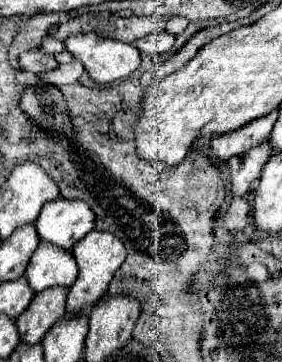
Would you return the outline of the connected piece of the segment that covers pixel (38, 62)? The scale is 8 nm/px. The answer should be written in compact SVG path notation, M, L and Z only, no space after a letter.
M30 50L20 56L20 66L22 66L22 70L40 74L40 72L50 72L50 70L58 68L58 62L54 56L48 56L42 50Z

